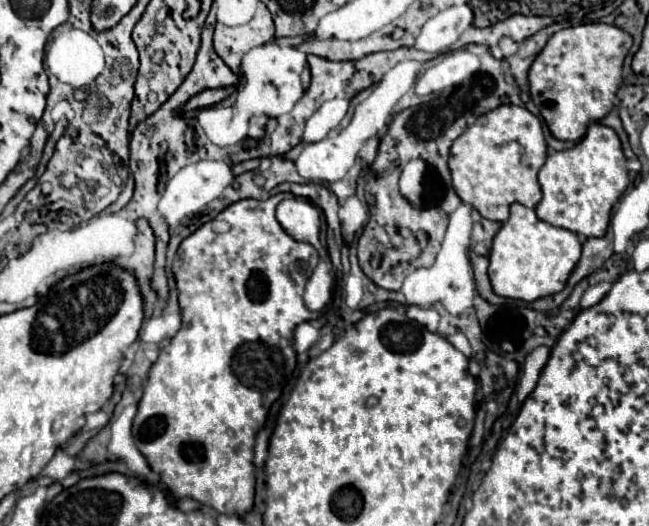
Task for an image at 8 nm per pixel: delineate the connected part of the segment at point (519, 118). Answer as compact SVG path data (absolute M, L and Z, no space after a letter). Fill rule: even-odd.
M499 105L497 109L481 115L475 125L465 130L451 145L449 169L453 175L453 189L463 203L475 207L485 219L505 223L509 219L511 203L521 203L525 207L535 207L541 201L541 187L537 173L547 157L547 143L543 137L541 121L529 113L525 107L517 105Z

